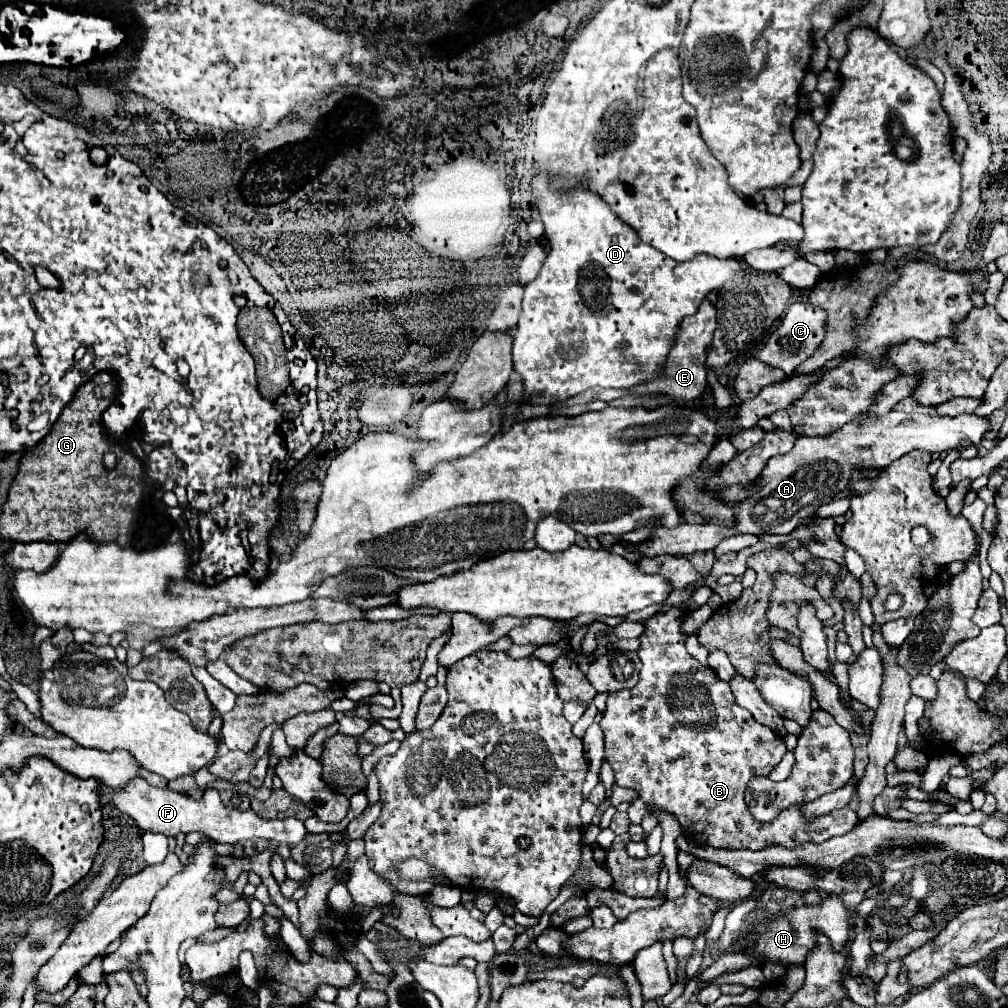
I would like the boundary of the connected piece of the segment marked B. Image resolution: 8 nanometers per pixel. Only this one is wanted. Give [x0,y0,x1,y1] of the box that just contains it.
[600,608,858,850]

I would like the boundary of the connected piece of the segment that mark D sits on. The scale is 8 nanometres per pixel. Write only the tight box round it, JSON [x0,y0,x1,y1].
[514,172,750,404]

